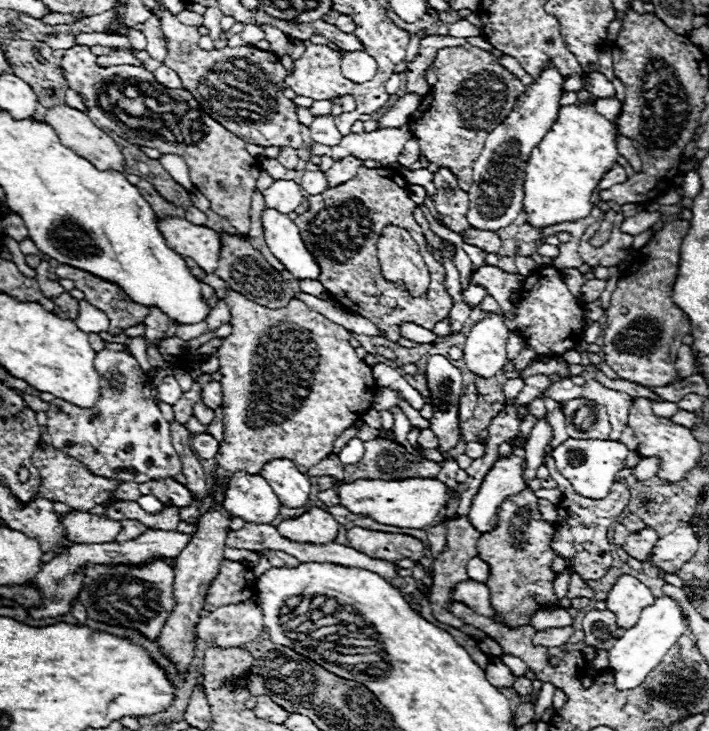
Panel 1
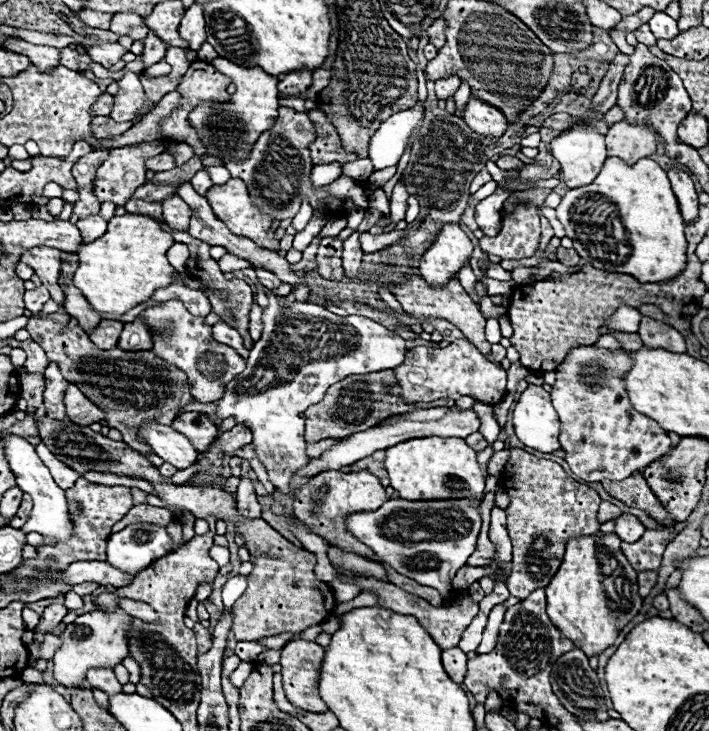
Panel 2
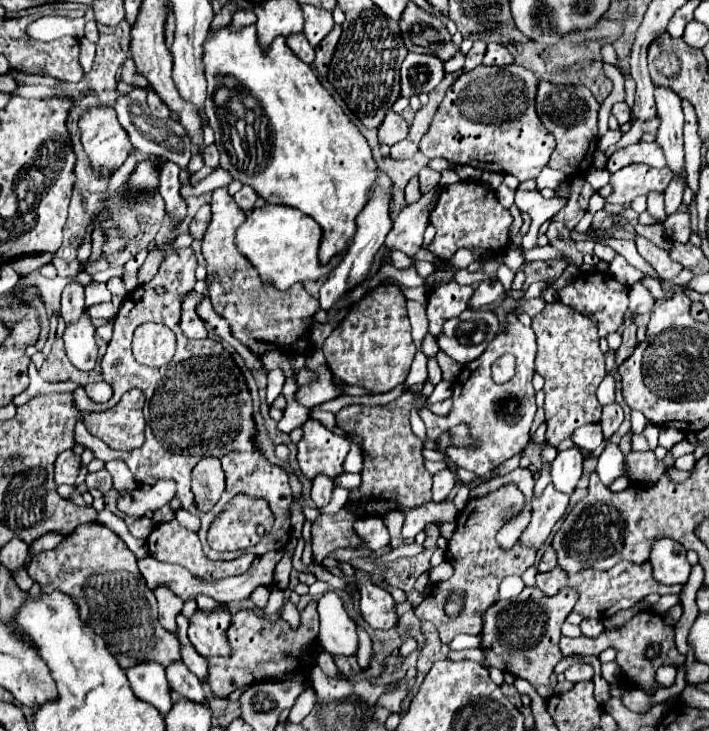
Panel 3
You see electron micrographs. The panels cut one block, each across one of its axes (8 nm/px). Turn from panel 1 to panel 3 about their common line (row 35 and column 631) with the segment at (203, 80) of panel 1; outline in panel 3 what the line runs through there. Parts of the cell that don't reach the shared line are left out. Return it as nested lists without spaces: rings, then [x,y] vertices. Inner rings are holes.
[[[630,164],[616,174],[612,174],[610,184],[614,186],[612,196],[608,196],[610,204],[624,204],[640,194],[648,194],[650,190],[664,192],[672,174],[668,168],[658,170],[646,164]]]

